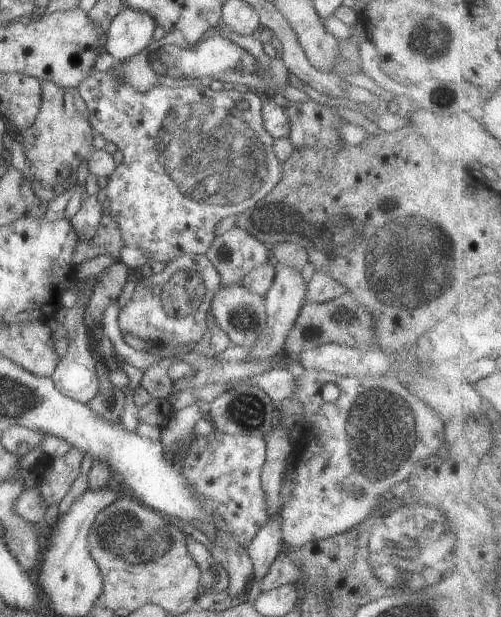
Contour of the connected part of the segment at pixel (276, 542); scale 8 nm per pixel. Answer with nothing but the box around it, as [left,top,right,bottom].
[245,511,284,589]

